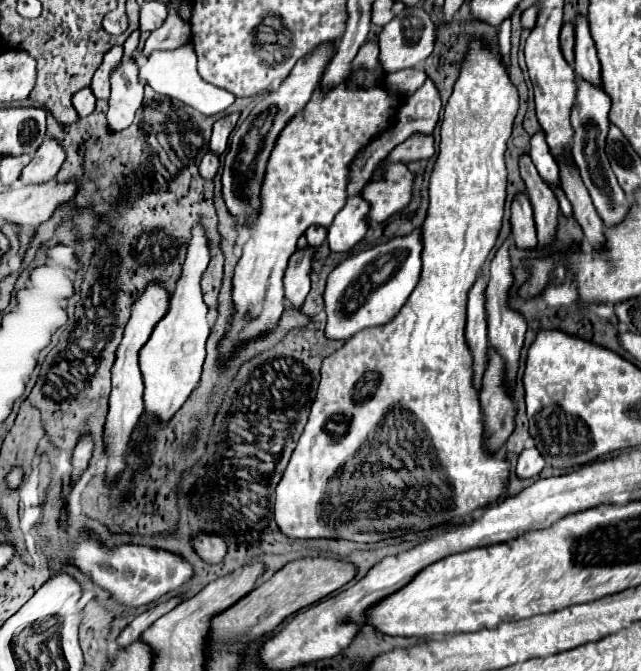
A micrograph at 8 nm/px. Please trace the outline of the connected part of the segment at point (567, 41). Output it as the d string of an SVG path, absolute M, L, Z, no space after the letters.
M567 22L563 24L563 30L561 30L561 48L563 48L563 56L565 60L573 66L573 48L575 48L575 24L573 22Z

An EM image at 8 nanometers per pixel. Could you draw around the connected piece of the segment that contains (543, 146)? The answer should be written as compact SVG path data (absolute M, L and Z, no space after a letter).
M543 132L535 134L531 138L531 150L529 150L529 156L539 172L539 176L551 184L551 186L561 186L559 182L559 164L555 164L555 158L551 156L549 148L547 148L547 142L543 140Z

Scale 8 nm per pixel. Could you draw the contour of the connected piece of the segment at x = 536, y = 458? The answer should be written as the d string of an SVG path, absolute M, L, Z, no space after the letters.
M525 448L519 454L519 462L517 462L517 476L519 478L535 478L545 466L543 456L539 454L539 450L533 448Z

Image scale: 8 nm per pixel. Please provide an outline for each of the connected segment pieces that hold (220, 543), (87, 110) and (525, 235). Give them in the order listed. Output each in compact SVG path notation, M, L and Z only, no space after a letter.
M197 530L191 546L199 552L199 558L207 564L221 564L227 554L227 540L223 534L215 534L209 530Z
M81 88L75 92L73 108L79 112L79 116L89 116L95 110L95 96L89 88Z
M517 194L511 204L511 238L521 250L533 250L537 246L533 208L525 194Z

